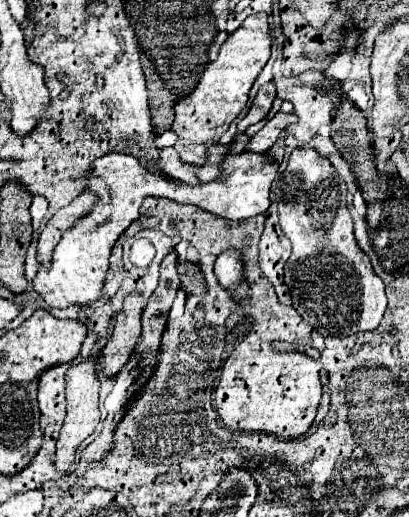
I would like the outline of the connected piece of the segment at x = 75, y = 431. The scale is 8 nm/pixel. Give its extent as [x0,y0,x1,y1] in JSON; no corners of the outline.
[56,361,100,471]

